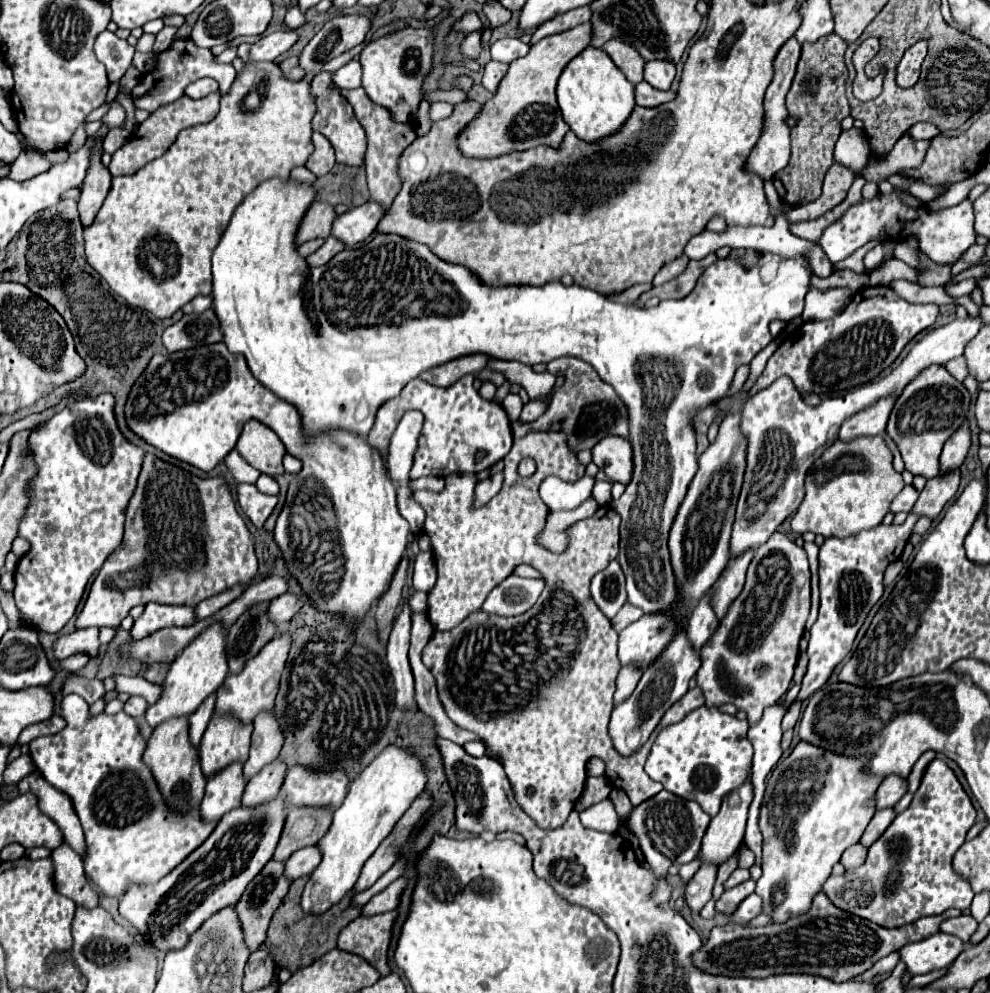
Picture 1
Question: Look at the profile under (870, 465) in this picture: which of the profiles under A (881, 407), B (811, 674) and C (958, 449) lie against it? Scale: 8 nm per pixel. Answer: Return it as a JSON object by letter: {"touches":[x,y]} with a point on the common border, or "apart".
{"A":{"touches":[859,437]},"B":{"touches":[854,534]},"C":"apart"}

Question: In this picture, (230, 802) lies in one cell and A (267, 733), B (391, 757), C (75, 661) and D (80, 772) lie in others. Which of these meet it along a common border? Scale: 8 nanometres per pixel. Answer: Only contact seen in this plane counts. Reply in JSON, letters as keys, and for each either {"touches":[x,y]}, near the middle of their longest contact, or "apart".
{"A":{"touches":[243,773]},"B":"apart","C":"apart","D":{"touches":[203,819]}}

